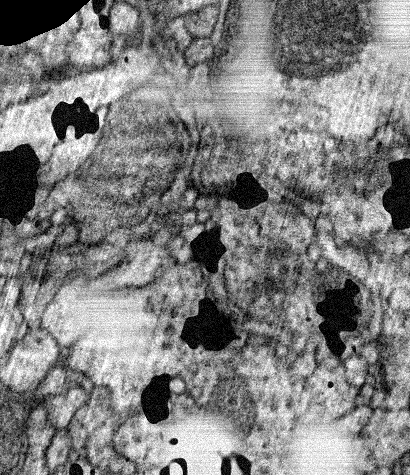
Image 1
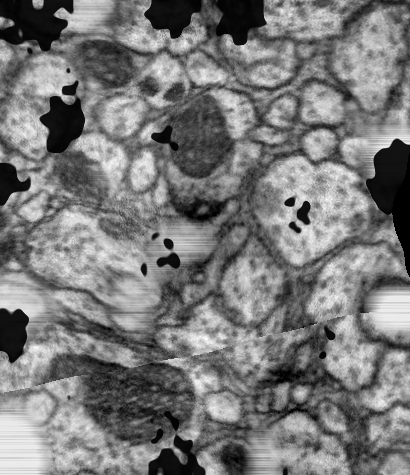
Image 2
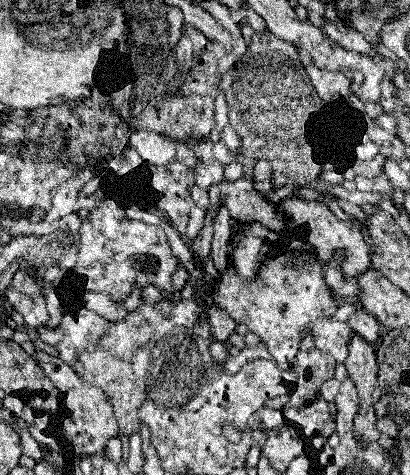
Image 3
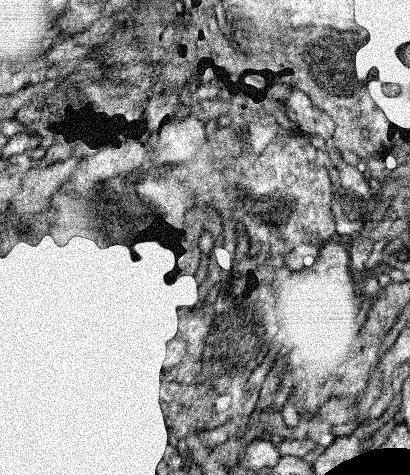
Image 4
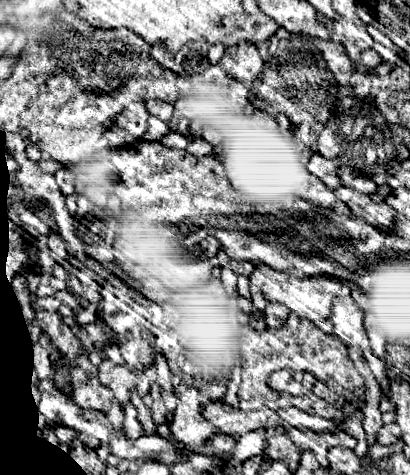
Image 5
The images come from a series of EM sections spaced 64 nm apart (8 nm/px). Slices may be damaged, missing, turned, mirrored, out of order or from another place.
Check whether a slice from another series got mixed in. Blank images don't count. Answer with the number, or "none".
2

